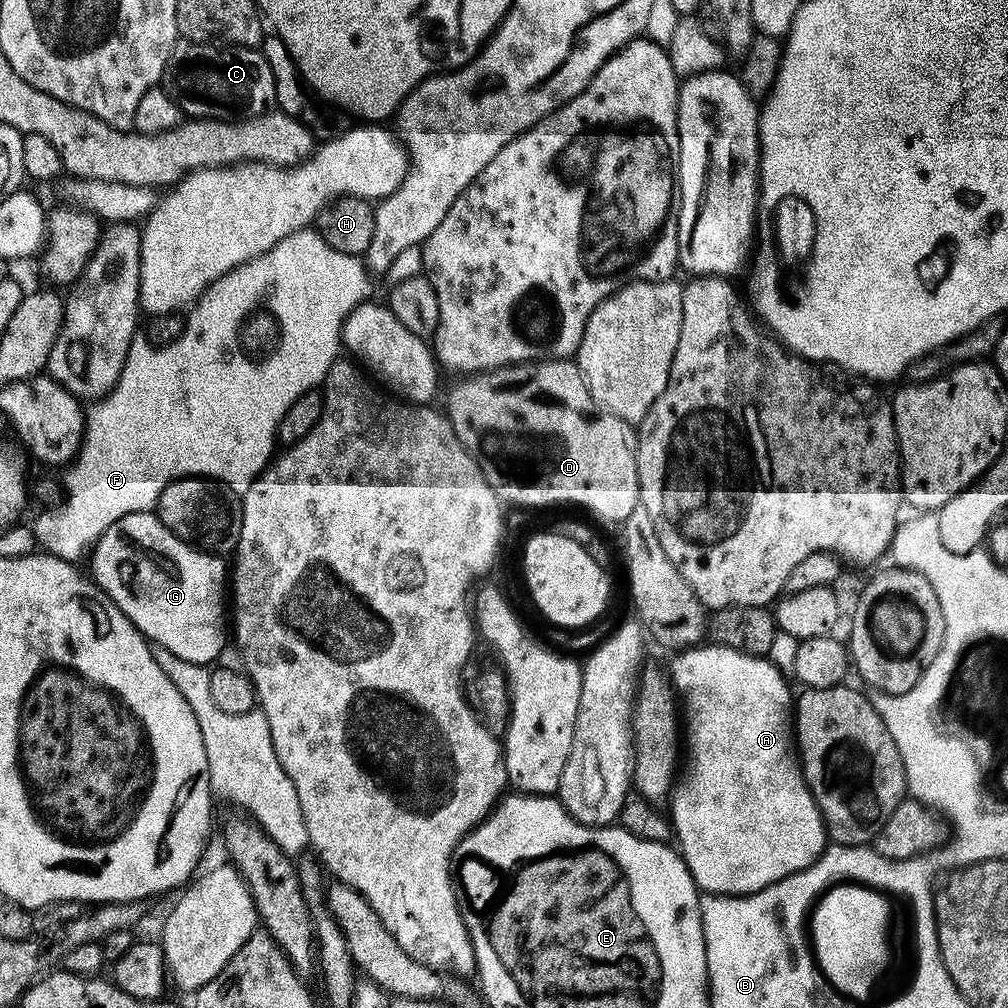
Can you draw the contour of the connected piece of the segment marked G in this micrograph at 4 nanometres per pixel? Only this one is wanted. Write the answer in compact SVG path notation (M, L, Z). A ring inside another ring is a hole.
M149 510L146 512L126 514L122 518L118 518L118 522L114 522L114 526L110 526L100 535L100 541L93 544L90 553L91 560L92 572L90 571L90 576L96 587L103 590L113 600L122 614L126 614L126 618L144 635L145 640L152 644L165 647L166 650L170 650L178 658L185 660L187 664L203 664L208 666L218 660L220 651L226 645L226 639L224 639L224 632L226 636L226 564L224 564L225 561L221 557L209 556L206 552L199 552L196 548L191 548L189 544L182 542L161 522L156 516L155 511Z

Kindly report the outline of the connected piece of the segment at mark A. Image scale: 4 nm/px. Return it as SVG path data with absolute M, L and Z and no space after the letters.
M708 642L695 648L685 648L677 651L673 656L676 657L672 660L672 668L670 667L670 679L682 701L682 720L686 725L688 769L685 772L683 769L678 783L671 793L672 812L670 811L670 819L678 844L680 840L678 851L684 863L688 865L688 873L695 880L697 889L717 896L748 896L751 892L761 892L763 888L768 888L774 882L792 876L795 872L806 870L824 853L826 833L822 814L818 810L812 791L808 789L808 783L804 780L801 757L794 747L794 720L790 715L794 708L794 692L792 696L783 674L771 664L771 659L747 656L736 652L733 648L722 648L715 642Z

